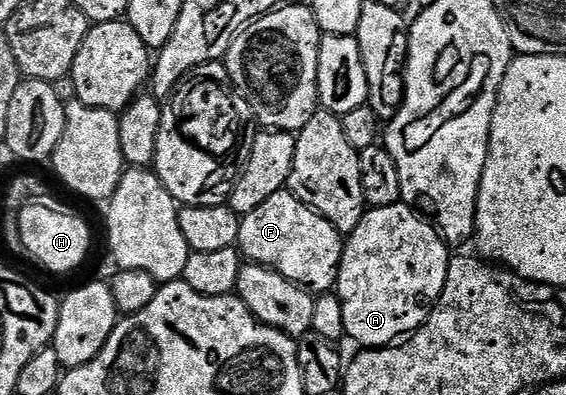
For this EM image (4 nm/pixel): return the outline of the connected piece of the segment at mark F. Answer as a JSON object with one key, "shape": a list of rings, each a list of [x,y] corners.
{"shape":[[[289,191],[269,195],[269,199],[261,203],[261,207],[242,214],[239,223],[237,248],[248,262],[264,265],[285,275],[285,279],[297,283],[312,295],[329,293],[336,288],[344,244],[344,234],[337,232],[333,223],[325,220],[316,209],[311,209],[305,203],[301,203],[301,199],[297,199]]]}

